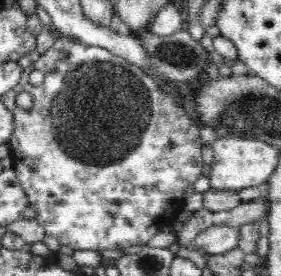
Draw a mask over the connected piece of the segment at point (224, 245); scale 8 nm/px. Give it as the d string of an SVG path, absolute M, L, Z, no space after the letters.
M212 225L201 230L188 246L203 255L225 253L239 248L240 235L238 232L240 232L239 226Z

